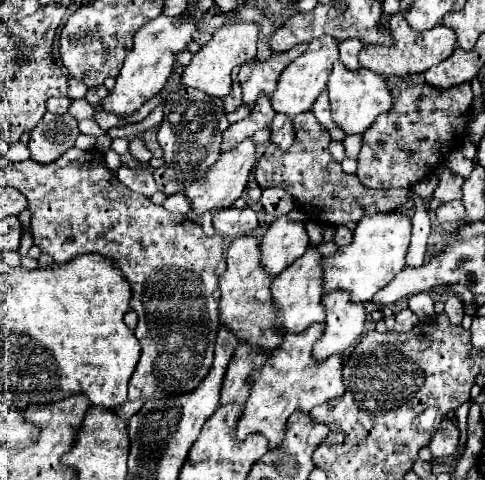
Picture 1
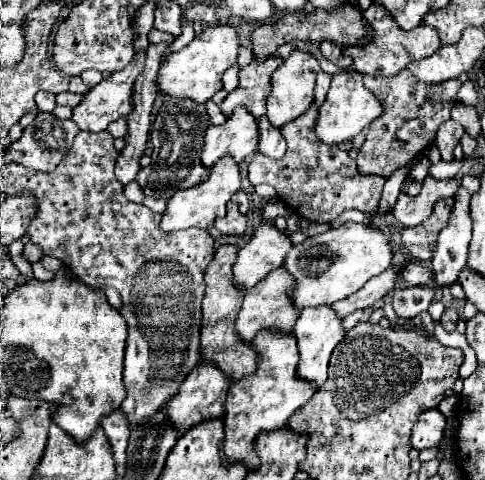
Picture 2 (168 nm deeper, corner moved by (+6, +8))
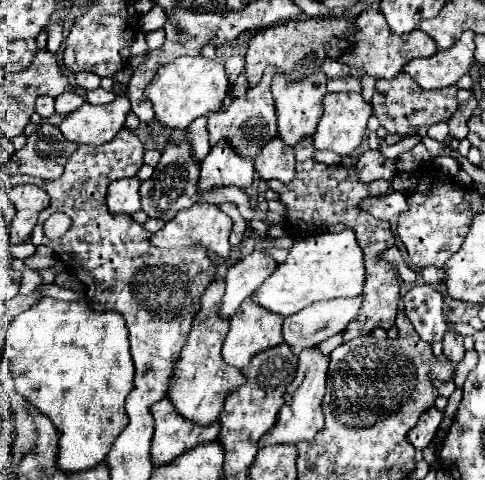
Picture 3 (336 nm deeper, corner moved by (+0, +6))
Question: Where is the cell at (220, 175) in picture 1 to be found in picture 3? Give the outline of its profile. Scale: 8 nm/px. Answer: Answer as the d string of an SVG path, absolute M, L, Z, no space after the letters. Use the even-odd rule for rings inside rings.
M200 204L200 206L192 206L188 210L180 210L172 222L168 222L160 232L156 232L152 236L152 246L156 246L156 248L188 248L192 244L198 244L198 246L206 248L208 252L214 252L216 256L226 260L230 256L230 248L232 248L228 242L230 230L232 230L232 220L226 214L222 214L222 210L218 210L218 206Z

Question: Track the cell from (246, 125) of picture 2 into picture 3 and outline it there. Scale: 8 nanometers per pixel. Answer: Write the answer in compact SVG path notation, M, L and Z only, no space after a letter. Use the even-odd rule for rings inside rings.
M218 142L204 158L200 166L200 180L198 180L198 194L210 192L222 186L236 186L236 188L250 188L254 176L254 160L240 158L226 142Z

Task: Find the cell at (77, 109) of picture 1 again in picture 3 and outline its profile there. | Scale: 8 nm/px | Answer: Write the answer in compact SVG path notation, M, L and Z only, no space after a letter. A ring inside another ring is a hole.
M66 92L66 94L62 94L62 96L56 98L56 114L66 116L66 114L78 110L82 104L84 104L82 96L78 96L76 92Z

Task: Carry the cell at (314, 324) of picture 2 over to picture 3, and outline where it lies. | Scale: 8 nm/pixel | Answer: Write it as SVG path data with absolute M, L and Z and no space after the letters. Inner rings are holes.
M308 348L300 354L296 378L286 388L284 406L280 410L278 422L272 430L264 434L264 438L260 438L260 450L266 446L276 446L276 444L296 446L298 442L312 442L312 438L316 438L316 434L324 428L324 416L322 416L320 404L326 392L326 372L328 372L328 356L320 354L316 348Z

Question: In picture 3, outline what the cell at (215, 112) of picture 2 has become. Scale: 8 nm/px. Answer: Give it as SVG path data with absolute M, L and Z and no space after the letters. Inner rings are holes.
M198 118L194 120L190 126L188 126L188 132L186 132L186 138L192 146L192 158L194 162L202 162L202 158L210 152L210 146L208 146L208 134L206 134L206 118Z

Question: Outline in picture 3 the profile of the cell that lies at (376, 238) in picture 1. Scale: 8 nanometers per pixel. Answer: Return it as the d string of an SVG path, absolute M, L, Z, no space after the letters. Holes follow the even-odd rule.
M342 230L342 232L324 232L324 234L316 234L316 236L308 236L302 240L296 240L288 258L276 266L276 270L264 280L264 284L252 294L252 300L274 312L280 316L290 316L300 312L302 308L310 306L312 302L318 300L330 300L330 298L352 298L352 296L360 296L364 288L364 264L362 264L362 250L356 242L356 234L352 230Z

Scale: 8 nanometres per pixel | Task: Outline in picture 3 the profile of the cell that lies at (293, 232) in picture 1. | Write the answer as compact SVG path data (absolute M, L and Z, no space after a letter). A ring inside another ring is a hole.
M252 252L230 266L226 272L226 292L218 310L222 320L230 320L244 298L248 298L256 290L256 286L260 286L260 282L264 282L272 274L274 268L276 262L264 252Z

